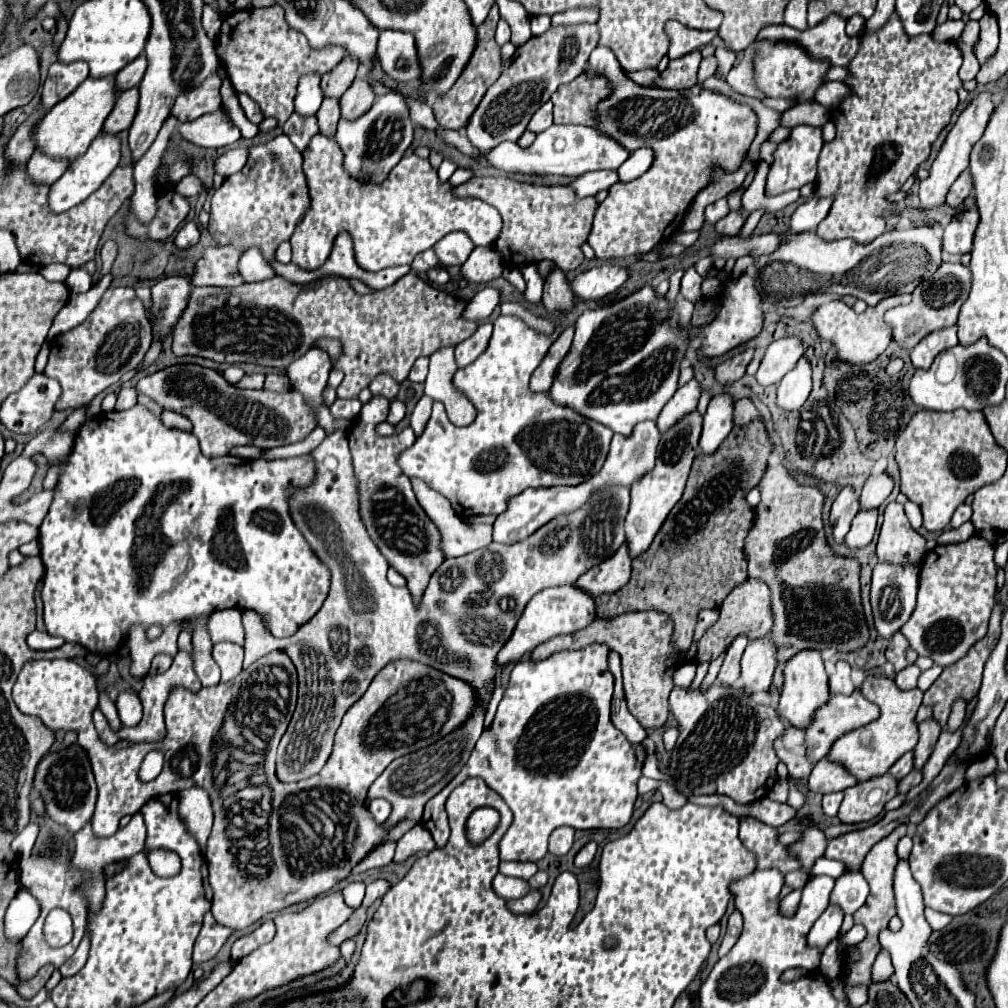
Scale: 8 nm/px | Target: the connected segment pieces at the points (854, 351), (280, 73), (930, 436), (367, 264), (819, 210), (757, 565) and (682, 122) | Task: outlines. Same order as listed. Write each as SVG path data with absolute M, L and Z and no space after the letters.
M900 294L900 296L888 296L884 298L884 302L880 302L874 308L866 308L862 314L856 314L850 306L846 306L842 300L830 302L830 304L822 304L818 308L818 312L814 314L814 326L818 330L818 334L826 340L830 340L836 350L838 356L844 362L856 362L856 364L868 364L874 358L878 358L890 344L892 340L892 330L890 326L884 322L884 314L886 310L894 308L894 306L902 306L908 304L912 300L910 294Z
M276 4L272 8L238 10L226 16L216 40L216 54L224 62L234 90L248 94L260 104L264 116L274 116L282 126L294 110L298 78L312 72L326 74L340 62L340 58L344 58L344 48L326 46L314 50L302 32L288 26L284 8Z
M920 410L896 440L896 462L900 466L902 494L920 506L924 528L944 530L954 510L988 482L1004 474L1004 450L992 438L984 414L978 410Z
M316 134L302 156L310 208L302 216L302 222L298 222L290 242L292 262L304 270L316 270L328 260L334 238L342 230L352 234L356 262L370 272L396 264L412 264L416 254L432 248L456 230L466 232L476 246L492 246L500 234L502 218L496 208L480 198L454 196L454 186L440 182L430 162L416 154L406 154L386 180L374 186L362 184L344 170L344 152L332 138Z
M808 198L804 204L798 206L798 210L792 216L792 232L814 232L818 224L828 216L828 210L832 206L832 198Z
M776 464L776 466L768 466L762 482L760 482L760 494L762 494L762 502L754 508L756 512L756 518L754 518L754 524L752 524L752 530L748 532L748 538L746 538L746 558L748 558L748 576L750 578L760 578L764 582L768 582L770 586L770 592L772 592L772 610L774 610L774 630L772 630L772 638L776 638L776 644L780 644L780 664L774 672L782 670L782 686L784 683L783 666L798 652L802 650L826 650L826 648L834 648L838 652L856 652L856 650L862 650L868 640L870 640L870 630L868 630L868 624L866 624L866 618L864 618L864 608L862 608L862 600L860 600L860 562L856 558L844 558L844 556L838 556L832 552L832 548L828 546L826 542L826 530L824 530L824 522L822 522L822 508L824 508L824 494L814 488L814 486L808 486L808 484L800 484L784 464Z
M596 46L590 54L590 72L600 72L608 76L612 82L612 96L600 102L600 126L598 130L620 142L628 150L638 150L642 146L648 146L656 152L656 160L648 172L638 176L634 182L618 182L608 192L608 198L598 206L594 216L592 234L588 238L588 244L594 248L596 258L610 260L610 258L630 258L636 252L648 252L656 244L670 238L680 224L676 224L676 218L686 214L688 206L696 198L696 194L706 188L716 178L716 164L720 164L720 170L724 174L732 174L740 168L744 162L748 148L758 132L758 116L748 104L740 104L720 92L704 90L702 86L692 86L688 90L656 90L646 88L640 84L634 84L626 74L622 72L620 62L606 46Z

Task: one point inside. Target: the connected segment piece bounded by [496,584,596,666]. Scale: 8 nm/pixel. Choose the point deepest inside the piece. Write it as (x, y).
(561, 609)

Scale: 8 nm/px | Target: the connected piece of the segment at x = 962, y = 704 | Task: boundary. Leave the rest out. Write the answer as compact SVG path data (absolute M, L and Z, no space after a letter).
M959 698L952 706L946 729L950 732L956 731L962 725L965 716L966 702L962 698Z

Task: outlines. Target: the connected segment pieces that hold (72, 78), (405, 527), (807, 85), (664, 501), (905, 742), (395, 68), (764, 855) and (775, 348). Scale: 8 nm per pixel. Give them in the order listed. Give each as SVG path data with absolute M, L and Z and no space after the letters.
M54 62L48 70L42 90L42 104L46 106L46 110L50 110L52 106L56 106L56 102L72 94L74 88L80 86L80 82L86 78L88 78L86 62L72 62L72 64Z
M372 396L370 402L362 404L362 410L354 420L354 426L348 428L346 434L350 440L356 478L360 478L360 504L366 530L378 546L378 550L382 552L382 556L388 560L388 564L408 580L408 590L414 602L418 604L430 582L430 576L446 560L446 556L440 544L440 530L418 504L412 492L410 478L398 466L398 456L414 444L416 436L414 432L404 430L396 436L382 438L380 434L376 434L376 426L384 422L386 416L388 398Z
M762 42L756 56L756 84L770 98L796 98L798 102L812 102L814 92L822 86L828 68L828 62L824 64L824 60L810 58L804 48L792 42Z
M692 410L662 434L662 440L658 444L656 466L650 472L646 472L640 480L636 480L636 484L632 484L632 502L626 516L626 540L628 548L632 550L632 558L648 550L654 536L662 528L664 520L668 518L670 510L682 498L692 462L698 454L700 434L702 434L702 414L698 410Z
M868 676L860 688L864 698L880 706L880 718L868 726L862 726L858 730L852 730L844 734L838 742L834 742L828 758L834 762L844 764L858 780L868 780L876 776L884 776L890 766L906 752L914 750L918 742L918 722L916 712L922 704L922 690L900 690L894 680L886 676Z
M382 30L378 38L378 56L384 72L398 82L420 82L420 60L412 34Z
M756 818L740 820L740 840L742 844L758 854L758 868L778 868L782 874L800 870L802 864L788 852L788 846L778 844L778 830L762 824Z
M784 336L772 342L764 354L764 360L756 372L756 380L762 386L778 384L804 354L802 340L798 336Z

